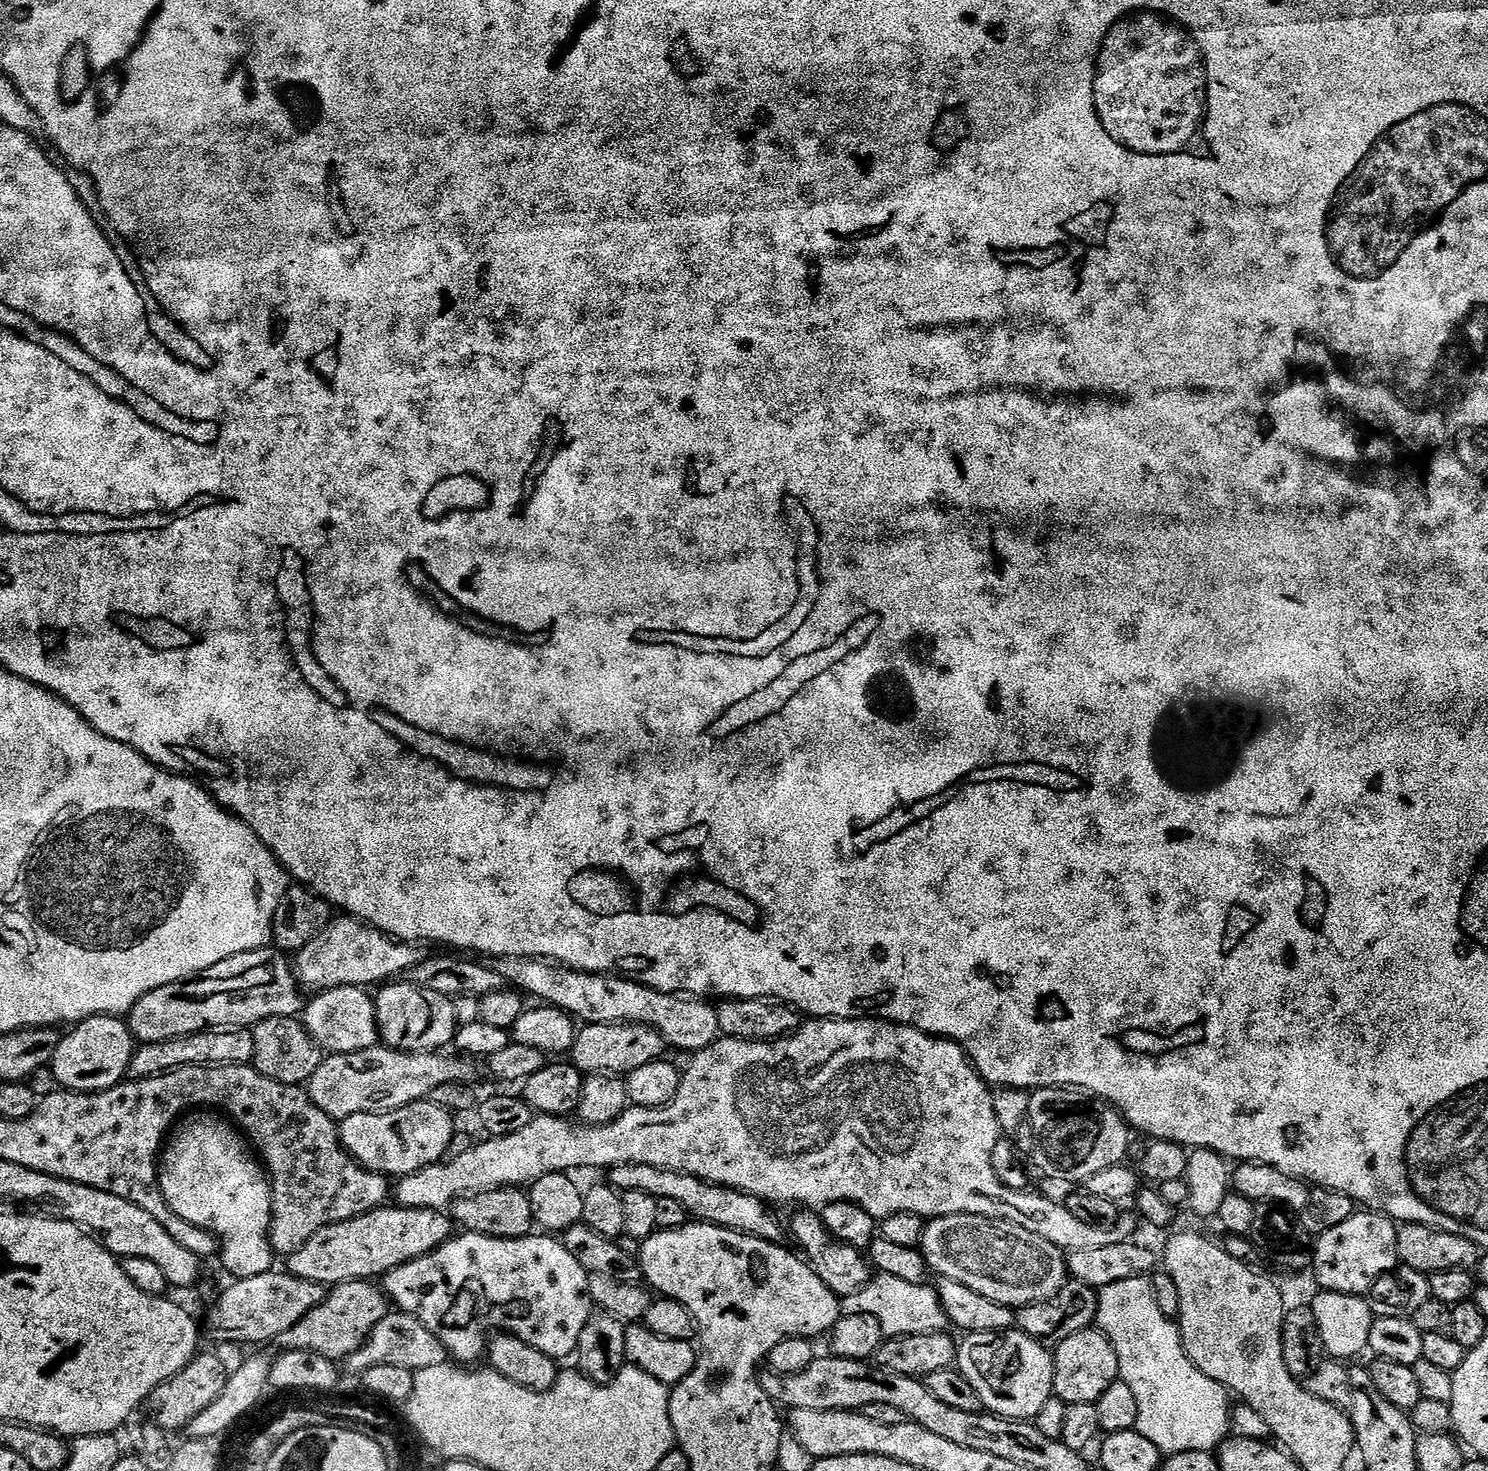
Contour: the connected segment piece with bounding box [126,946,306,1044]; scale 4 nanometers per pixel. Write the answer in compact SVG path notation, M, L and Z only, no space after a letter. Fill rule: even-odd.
M269 946L267 948L259 948L253 952L234 954L222 962L218 962L214 966L210 966L210 970L202 970L195 978L189 981L180 980L176 984L158 986L158 990L150 990L141 1000L137 1000L136 1005L132 1008L132 1011L127 1013L126 1019L128 1022L128 1029L132 1032L133 1041L139 1042L140 1044L153 1044L154 1042L166 1042L167 1040L173 1040L174 1038L182 1038L183 1036L189 1036L190 1034L198 1034L199 1032L231 1030L234 1028L251 1029L253 1026L261 1024L263 1020L269 1020L275 1016L299 1017L306 1007L306 996L303 996L303 994L305 995L302 991L302 985L297 977L293 961L289 959L285 953L281 952L279 948Z

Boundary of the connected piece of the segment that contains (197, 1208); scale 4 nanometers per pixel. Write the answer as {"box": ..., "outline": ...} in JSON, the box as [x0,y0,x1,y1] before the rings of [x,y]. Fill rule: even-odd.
{"box":[158,1114,274,1280],"outline":[[[216,1114],[193,1116],[196,1116],[193,1120],[185,1119],[175,1129],[162,1152],[158,1171],[166,1202],[174,1214],[218,1238],[222,1256],[224,1252],[224,1268],[232,1278],[245,1280],[273,1271],[274,1247],[270,1239],[273,1231],[272,1185],[263,1163],[254,1155],[249,1141],[227,1119]]]}

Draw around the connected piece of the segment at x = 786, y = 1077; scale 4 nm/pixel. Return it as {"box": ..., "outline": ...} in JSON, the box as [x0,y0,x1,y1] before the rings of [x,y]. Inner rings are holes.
{"box":[394,1018,1136,1253],"outline":[[[819,1018],[809,1019],[807,1022],[801,1023],[800,1027],[795,1032],[780,1037],[779,1040],[733,1040],[731,1038],[721,1038],[715,1040],[709,1048],[703,1048],[701,1052],[695,1053],[694,1059],[696,1060],[692,1064],[692,1069],[686,1072],[686,1075],[680,1081],[680,1089],[678,1094],[670,1101],[670,1103],[664,1105],[663,1108],[637,1108],[635,1106],[629,1106],[628,1109],[622,1113],[622,1115],[609,1124],[603,1122],[583,1122],[584,1124],[575,1124],[575,1119],[567,1116],[541,1116],[539,1114],[533,1115],[532,1121],[528,1126],[522,1128],[522,1130],[515,1130],[514,1133],[506,1134],[505,1136],[494,1136],[491,1138],[484,1138],[481,1144],[476,1144],[473,1148],[465,1150],[461,1156],[453,1155],[447,1162],[441,1162],[438,1164],[431,1164],[428,1168],[418,1170],[414,1174],[403,1177],[399,1181],[400,1184],[395,1185],[394,1188],[394,1200],[401,1208],[435,1208],[437,1210],[447,1209],[449,1206],[455,1205],[461,1198],[467,1197],[469,1194],[479,1194],[481,1192],[493,1192],[496,1188],[514,1188],[517,1186],[531,1186],[536,1181],[546,1178],[546,1174],[554,1174],[555,1172],[562,1172],[565,1174],[571,1173],[571,1168],[608,1168],[612,1167],[613,1170],[619,1169],[625,1164],[649,1164],[650,1166],[658,1166],[659,1168],[672,1168],[675,1172],[685,1172],[691,1176],[697,1176],[700,1180],[708,1180],[712,1184],[720,1184],[723,1188],[737,1188],[740,1192],[749,1192],[750,1195],[758,1197],[758,1199],[772,1204],[796,1204],[794,1206],[803,1206],[805,1209],[820,1210],[823,1209],[826,1204],[857,1204],[860,1208],[865,1208],[872,1217],[877,1221],[883,1222],[888,1217],[894,1214],[914,1214],[915,1216],[923,1216],[925,1218],[935,1218],[938,1216],[949,1216],[950,1214],[978,1214],[979,1216],[989,1216],[990,1218],[1002,1218],[1003,1220],[1009,1220],[1010,1222],[1018,1222],[1018,1226],[1026,1226],[1026,1230],[1034,1230],[1034,1234],[1042,1234],[1042,1238],[1046,1238],[1050,1242],[1054,1242],[1054,1246],[1064,1249],[1065,1253],[1073,1252],[1074,1250],[1099,1250],[1102,1246],[1114,1246],[1115,1244],[1126,1244],[1133,1239],[1132,1236],[1136,1232],[1136,1220],[1135,1215],[1128,1216],[1128,1214],[1121,1215],[1119,1222],[1112,1228],[1103,1228],[1097,1224],[1091,1224],[1089,1220],[1084,1220],[1078,1214],[1074,1214],[1069,1210],[1067,1203],[1056,1203],[1050,1198],[1041,1195],[1036,1190],[1021,1190],[1018,1188],[1007,1188],[1007,1186],[1000,1181],[995,1168],[992,1166],[992,1155],[994,1150],[998,1146],[998,1142],[1002,1139],[1002,1129],[1000,1127],[1000,1114],[996,1111],[996,1097],[993,1089],[990,1087],[987,1080],[984,1080],[981,1076],[979,1069],[973,1063],[972,1057],[968,1055],[963,1045],[956,1043],[955,1040],[945,1040],[942,1036],[932,1036],[929,1032],[924,1032],[922,1029],[912,1028],[908,1024],[893,1024],[890,1020],[881,1020],[879,1018],[861,1018],[859,1020],[822,1020]]]}

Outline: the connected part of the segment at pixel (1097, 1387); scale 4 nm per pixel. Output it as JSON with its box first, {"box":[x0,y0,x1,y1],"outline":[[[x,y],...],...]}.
{"box":[1052,1327,1121,1404],"outline":[[[1095,1327],[1083,1328],[1059,1341],[1055,1345],[1052,1357],[1054,1366],[1054,1382],[1052,1391],[1055,1399],[1063,1400],[1069,1404],[1095,1404],[1106,1394],[1113,1382],[1121,1379],[1120,1359],[1116,1348],[1112,1345],[1112,1339],[1104,1335]]]}

